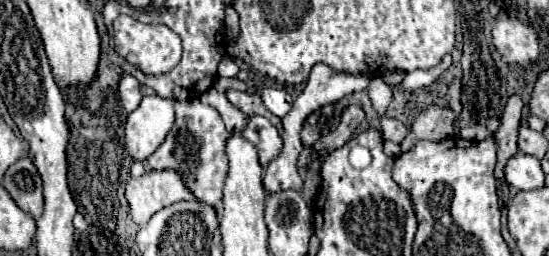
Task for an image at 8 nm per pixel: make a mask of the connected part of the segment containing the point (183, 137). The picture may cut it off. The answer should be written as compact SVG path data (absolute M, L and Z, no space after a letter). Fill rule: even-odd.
M199 99L179 101L175 105L175 115L177 117L169 135L159 145L159 149L147 159L147 163L151 165L153 171L163 171L163 169L177 171L181 179L185 179L185 185L189 187L189 191L201 203L207 203L217 211L221 211L221 203L223 203L221 191L223 191L223 183L229 169L225 143L231 133L225 129L219 111L215 107L203 105Z

